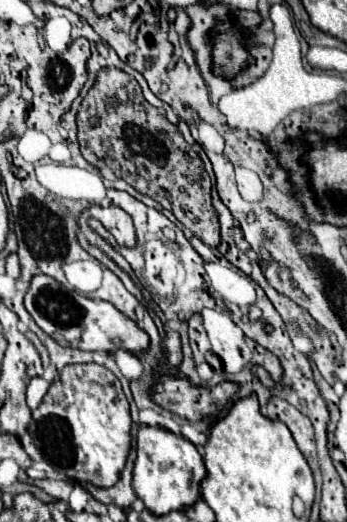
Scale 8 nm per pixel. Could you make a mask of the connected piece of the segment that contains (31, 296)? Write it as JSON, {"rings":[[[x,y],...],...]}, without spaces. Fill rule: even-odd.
{"rings":[[[47,275],[33,277],[31,287],[25,295],[25,307],[35,323],[63,347],[73,347],[81,351],[115,351],[115,337],[121,339],[121,349],[125,349],[127,353],[141,353],[149,347],[149,335],[111,303],[83,297],[77,291],[67,291],[61,283]]]}

